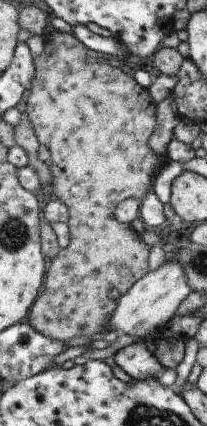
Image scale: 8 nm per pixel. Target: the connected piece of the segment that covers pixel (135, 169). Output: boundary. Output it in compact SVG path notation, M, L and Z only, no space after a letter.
M54 26L54 31L50 34L44 34L44 50L38 56L34 57L34 77L32 77L32 89L30 95L26 97L26 114L36 129L36 133L40 143L45 145L51 151L50 171L53 174L54 187L51 191L52 196L64 201L64 204L70 209L71 219L68 223L71 230L71 241L68 247L62 248L60 254L53 260L50 265L49 277L46 277L46 290L43 291L42 296L38 297L37 304L33 306L32 312L29 314L28 323L38 331L41 335L66 342L78 335L90 336L104 335L106 333L106 325L109 324L109 317L112 316L113 310L116 308L117 300L125 296L130 288L137 283L146 273L150 273L150 247L146 245L142 238L142 233L134 233L134 229L130 229L129 224L122 224L113 217L119 204L126 201L127 198L135 198L140 201L148 189L151 189L158 170L161 169L162 164L167 160L167 155L160 155L156 157L154 151L148 148L148 138L154 128L157 127L157 116L155 112L155 103L148 95L148 90L140 87L138 83L130 75L126 75L116 67L106 63L88 63L88 48L84 43L76 37L76 35L66 33L66 31L58 30Z

